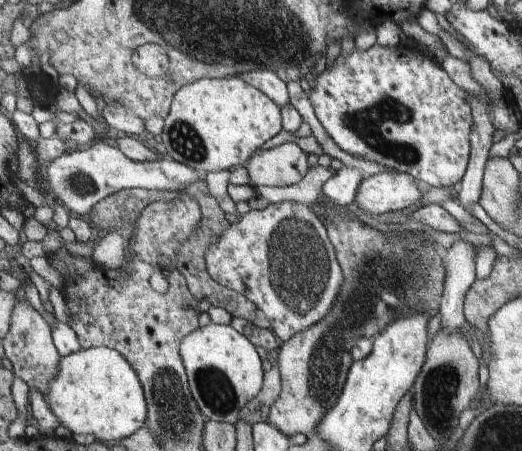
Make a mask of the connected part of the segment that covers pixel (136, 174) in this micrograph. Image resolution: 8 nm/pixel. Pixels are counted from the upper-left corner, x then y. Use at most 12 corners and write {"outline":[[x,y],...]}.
{"outline":[[100,137],[46,164],[52,193],[89,217],[124,189],[204,179],[168,155],[133,161]]}

